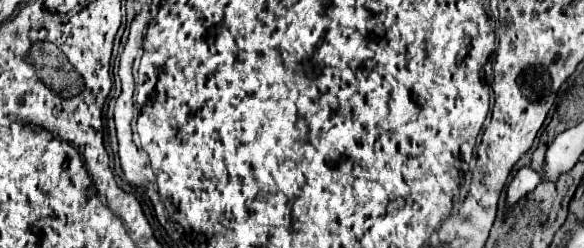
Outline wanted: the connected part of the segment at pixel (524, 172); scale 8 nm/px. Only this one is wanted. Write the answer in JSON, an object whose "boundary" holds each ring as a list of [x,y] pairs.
{"boundary":[[[532,167],[518,169],[518,173],[514,175],[514,179],[512,179],[510,187],[508,187],[508,205],[514,205],[518,199],[528,195],[538,183],[540,183],[538,171],[534,171]]]}

